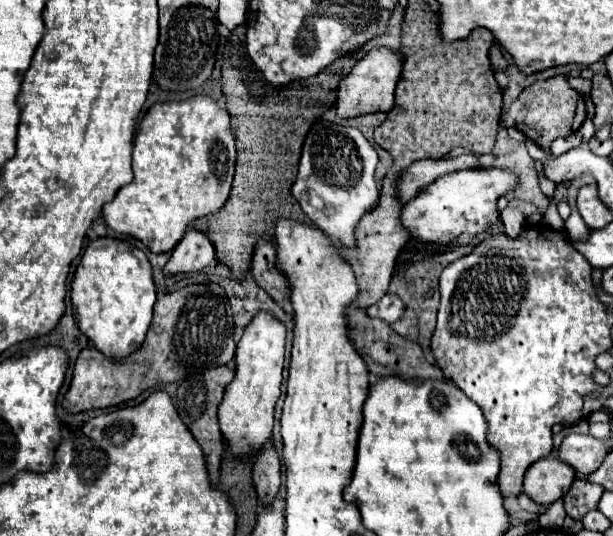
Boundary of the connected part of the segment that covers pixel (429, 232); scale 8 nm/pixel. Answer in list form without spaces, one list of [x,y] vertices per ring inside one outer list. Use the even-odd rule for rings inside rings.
[[[474,168],[458,170],[440,176],[428,188],[420,190],[416,200],[410,200],[402,208],[400,224],[410,236],[424,244],[438,246],[438,252],[450,252],[456,246],[472,244],[478,234],[486,234],[494,224],[500,222],[498,198],[518,188],[518,178],[510,170],[502,168]]]

